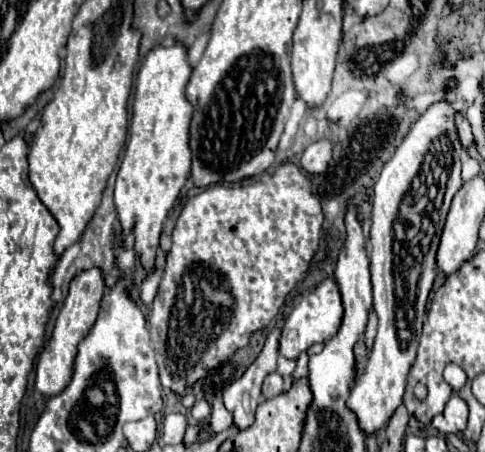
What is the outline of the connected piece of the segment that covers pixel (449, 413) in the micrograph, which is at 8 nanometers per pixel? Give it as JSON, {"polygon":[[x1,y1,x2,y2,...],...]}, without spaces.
{"polygon":[[454,393,452,399,446,403,446,409,432,419,432,425,440,433,462,433,466,429,466,419,468,419,468,407,466,403]]}

